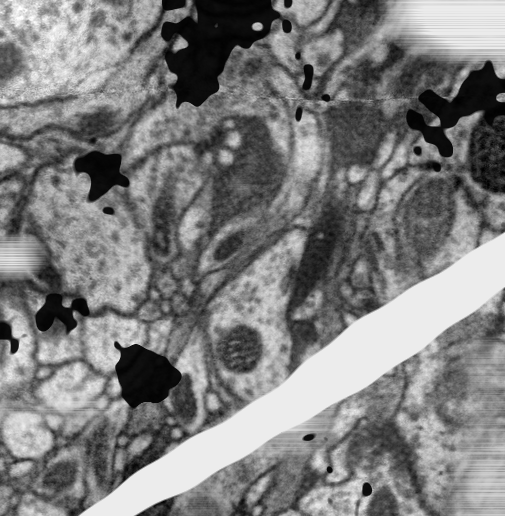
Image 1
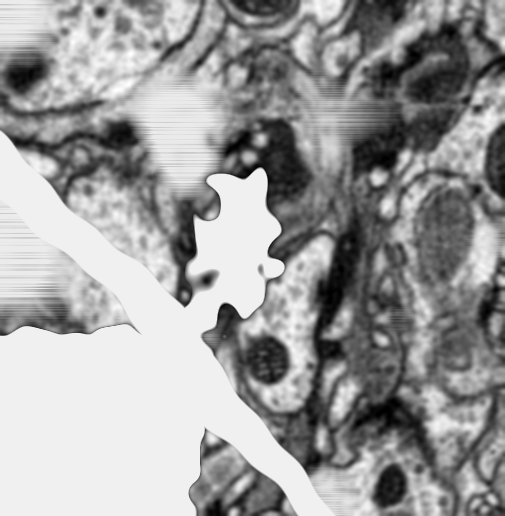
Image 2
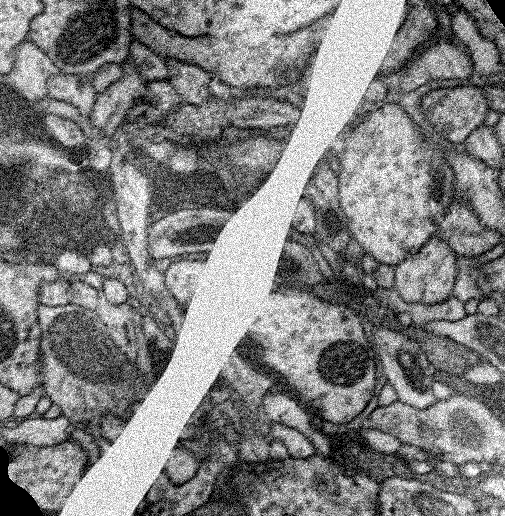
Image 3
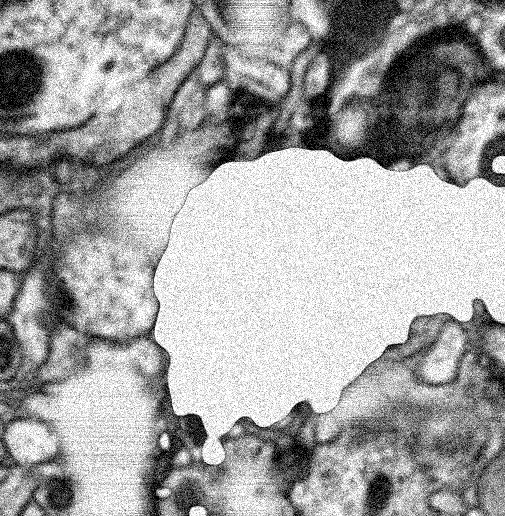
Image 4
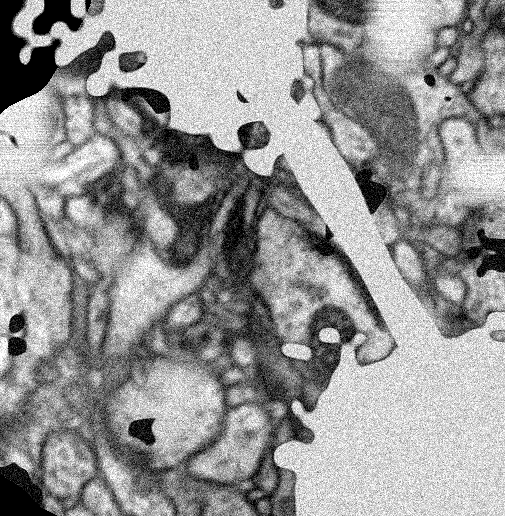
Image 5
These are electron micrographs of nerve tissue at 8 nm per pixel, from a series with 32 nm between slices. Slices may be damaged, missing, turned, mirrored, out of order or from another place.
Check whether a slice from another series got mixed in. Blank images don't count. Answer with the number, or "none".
none

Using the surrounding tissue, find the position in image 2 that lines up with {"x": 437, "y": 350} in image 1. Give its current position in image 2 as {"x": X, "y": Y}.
{"x": 433, "y": 319}

